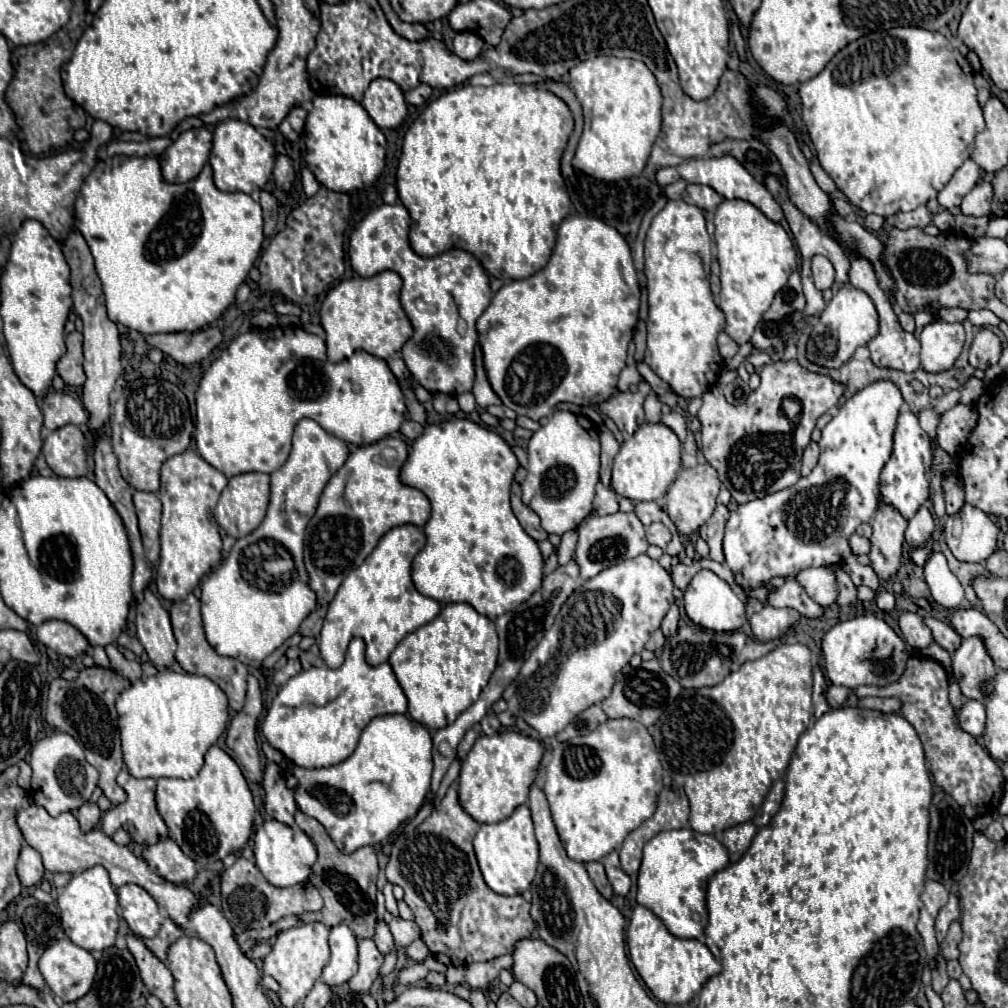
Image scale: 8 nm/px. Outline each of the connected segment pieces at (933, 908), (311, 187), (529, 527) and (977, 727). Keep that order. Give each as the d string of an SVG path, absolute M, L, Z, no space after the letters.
M925 881L925 891L921 895L921 901L923 901L923 909L931 915L931 917L937 917L939 909L945 905L949 897L949 891L937 883L937 881Z
M303 169L301 171L301 181L303 181L303 189L305 189L305 193L307 193L307 197L311 197L311 195L315 195L317 191L319 191L319 183L317 183L317 179L315 179L315 175L309 171L309 169Z
M513 483L513 489L511 489L511 507L513 507L513 513L515 517L519 519L521 527L525 529L525 533L533 539L533 541L547 541L547 533L543 531L541 527L541 519L535 511L531 511L523 501L521 501L521 489L517 483Z
M975 699L965 701L965 705L959 713L959 725L965 733L973 735L975 739L981 737L981 733L985 729L985 705Z

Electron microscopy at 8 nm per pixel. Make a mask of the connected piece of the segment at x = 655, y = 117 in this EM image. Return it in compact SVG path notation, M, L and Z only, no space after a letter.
M595 57L571 69L569 85L583 105L585 115L573 167L601 181L639 175L661 129L661 91L649 67L635 59Z

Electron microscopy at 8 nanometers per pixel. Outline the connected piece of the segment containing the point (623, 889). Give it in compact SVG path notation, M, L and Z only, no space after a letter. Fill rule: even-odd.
M613 851L613 853L605 855L603 857L603 865L605 865L607 877L609 877L611 885L613 885L615 895L627 895L629 887L631 887L631 879L629 879L629 875L619 865L619 853Z

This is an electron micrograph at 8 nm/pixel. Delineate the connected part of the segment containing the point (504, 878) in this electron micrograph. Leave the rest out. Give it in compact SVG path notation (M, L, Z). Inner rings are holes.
M519 805L511 817L493 823L493 825L481 825L475 835L475 855L481 867L481 873L485 877L485 883L499 895L519 895L525 889L529 889L537 863L539 863L539 849L533 835L533 821L529 815L527 805Z

